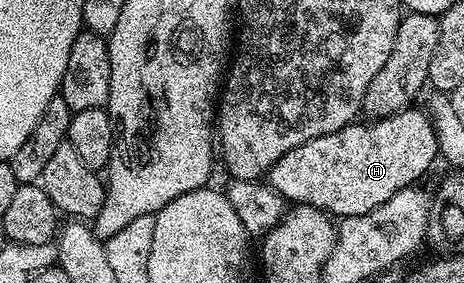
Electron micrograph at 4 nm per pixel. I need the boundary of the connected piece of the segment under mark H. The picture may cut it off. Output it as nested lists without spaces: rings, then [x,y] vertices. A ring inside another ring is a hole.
[[[408,108],[388,118],[378,120],[356,120],[350,126],[325,136],[317,136],[281,156],[269,171],[269,184],[288,203],[313,206],[326,214],[342,220],[349,216],[361,216],[373,212],[389,196],[397,196],[406,186],[416,185],[419,177],[440,157],[439,144],[431,115],[422,109]]]

